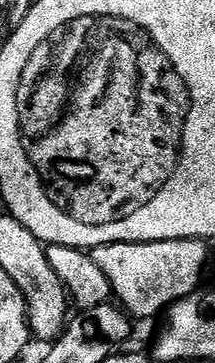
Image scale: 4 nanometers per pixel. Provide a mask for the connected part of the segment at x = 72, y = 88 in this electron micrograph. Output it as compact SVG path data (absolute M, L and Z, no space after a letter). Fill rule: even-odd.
M83 16L76 20L70 29L71 37L63 44L63 52L47 52L40 50L33 58L29 58L29 69L36 72L35 80L39 84L47 84L40 92L31 93L27 86L19 90L19 125L23 135L23 145L43 180L49 198L61 210L68 212L77 222L89 226L101 226L109 222L117 222L129 218L129 214L137 214L141 206L153 202L153 198L171 180L175 167L179 165L179 155L175 152L175 144L179 144L179 124L183 124L183 84L175 80L175 72L167 68L167 60L147 44L147 36L143 32L135 32L131 24L119 20L116 16ZM35 112L63 112L63 116L35 116Z

